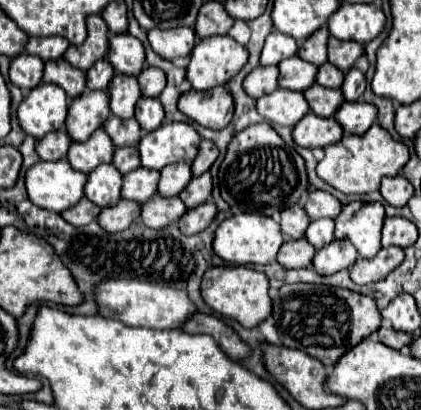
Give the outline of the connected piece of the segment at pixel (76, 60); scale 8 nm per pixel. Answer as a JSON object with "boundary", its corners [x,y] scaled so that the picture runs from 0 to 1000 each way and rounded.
{"boundary":[[[207,39],[207,98],[192,112],[169,112],[154,127],[154,146],[178,166],[211,171],[230,146],[254,141],[259,127],[259,68],[240,39]]]}

